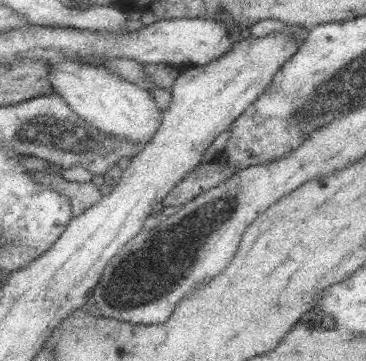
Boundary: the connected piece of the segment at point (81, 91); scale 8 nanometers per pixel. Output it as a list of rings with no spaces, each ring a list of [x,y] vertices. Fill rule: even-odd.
[[[72,58],[50,63],[47,68],[48,82],[56,94],[64,99],[68,108],[90,126],[118,138],[118,141],[140,144],[150,141],[162,122],[162,111],[146,89],[120,78],[103,66],[91,66]]]

